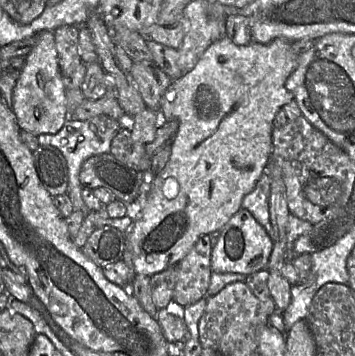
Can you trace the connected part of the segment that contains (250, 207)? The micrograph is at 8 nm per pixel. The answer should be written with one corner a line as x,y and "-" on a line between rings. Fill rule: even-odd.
263,172
255,188
244,196
242,208
247,209
254,218
265,228
273,242
277,240
269,212
269,199
271,194
271,180
267,172

